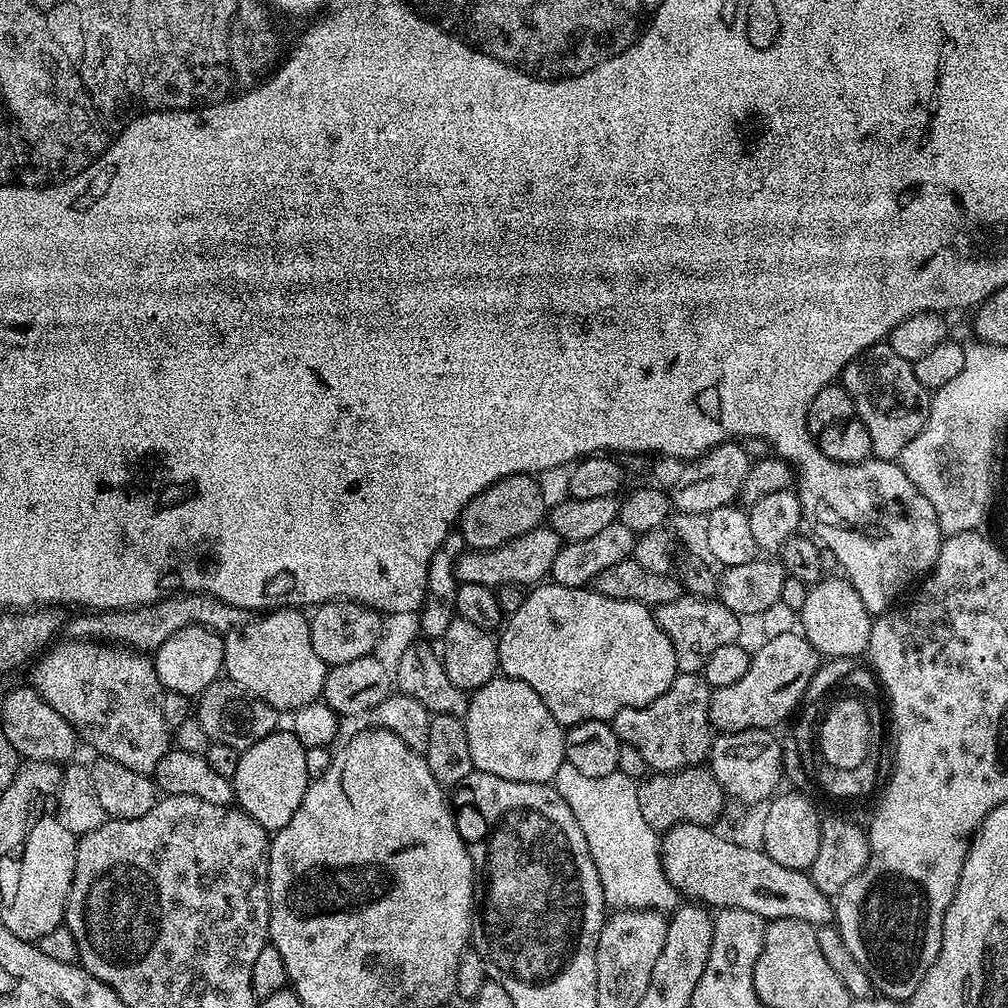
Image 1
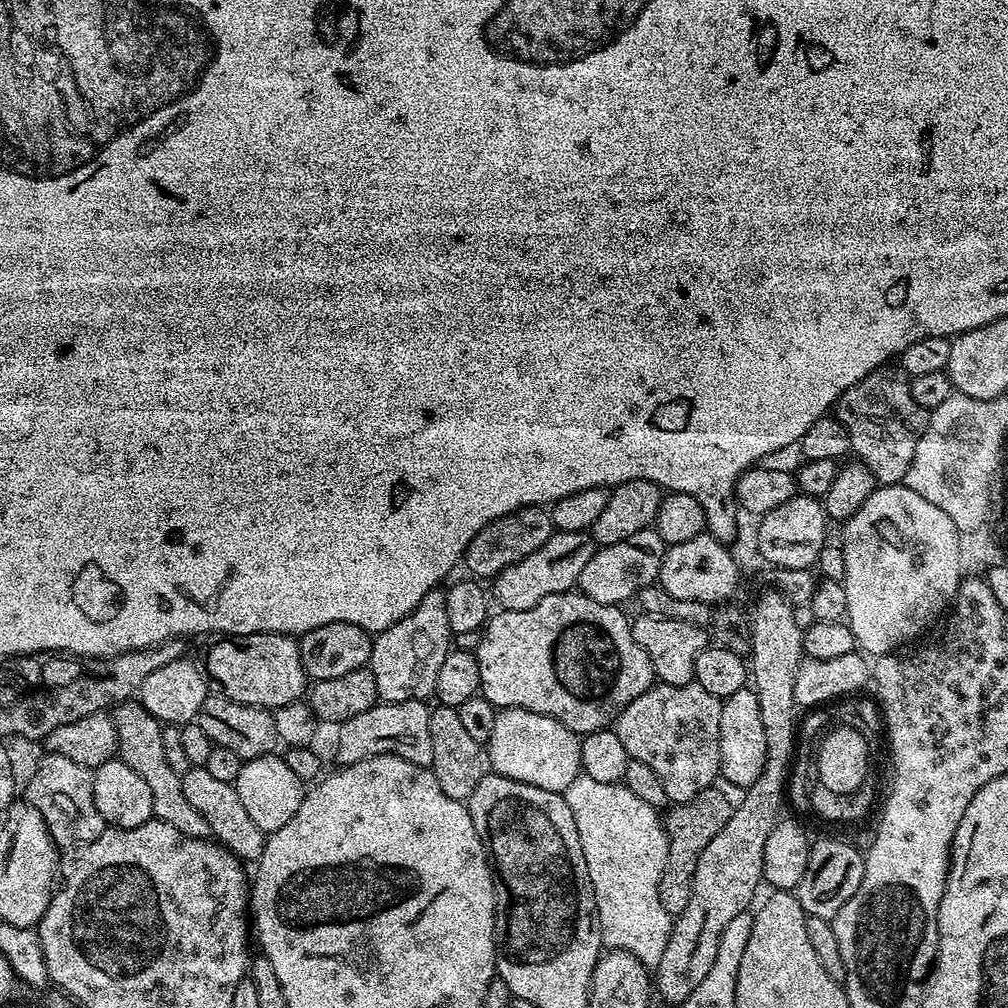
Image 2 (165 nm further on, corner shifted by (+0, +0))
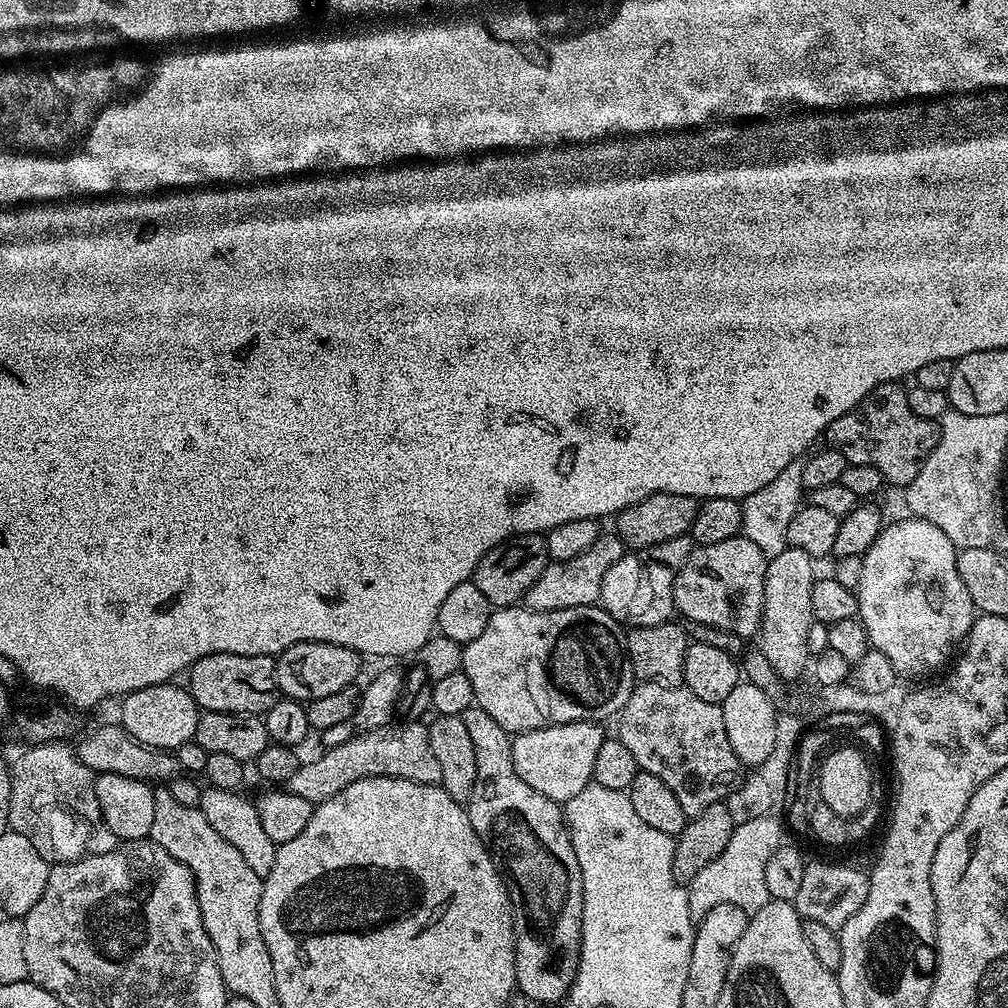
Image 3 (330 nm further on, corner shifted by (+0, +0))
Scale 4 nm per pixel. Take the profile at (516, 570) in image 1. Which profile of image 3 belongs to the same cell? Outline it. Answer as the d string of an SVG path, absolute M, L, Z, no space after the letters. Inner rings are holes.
M605 531L598 538L598 542L594 542L594 546L586 550L586 554L578 554L578 558L570 558L570 562L565 564L548 563L546 570L542 570L542 578L538 578L534 586L530 586L523 603L533 612L595 605L600 598L602 578L606 578L606 570L610 570L610 566L614 566L614 562L618 562L618 558L622 558L625 551L624 544L615 531Z

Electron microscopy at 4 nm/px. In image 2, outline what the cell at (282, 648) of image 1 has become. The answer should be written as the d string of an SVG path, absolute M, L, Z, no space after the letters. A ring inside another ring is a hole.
M263 632L213 640L216 641L208 648L206 672L213 681L216 679L220 683L219 691L229 700L255 708L275 710L305 695L310 681L302 666L300 642L295 635Z

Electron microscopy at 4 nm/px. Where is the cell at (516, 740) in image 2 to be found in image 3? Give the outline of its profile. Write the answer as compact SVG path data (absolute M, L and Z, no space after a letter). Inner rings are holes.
M575 720L572 724L550 724L546 728L535 728L529 732L517 732L512 736L512 761L514 770L526 786L534 786L538 794L557 802L567 802L587 784L593 783L594 761L602 742L606 739L601 725L594 720Z

